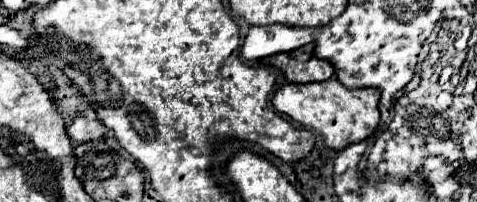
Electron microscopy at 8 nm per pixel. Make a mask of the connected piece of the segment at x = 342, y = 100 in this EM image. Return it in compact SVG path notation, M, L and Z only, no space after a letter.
M334 77L322 83L308 83L308 85L294 85L284 83L272 97L272 105L286 113L290 119L298 121L306 129L314 129L322 135L326 147L334 151L342 151L352 143L360 143L374 133L380 121L378 111L378 89L346 89Z

